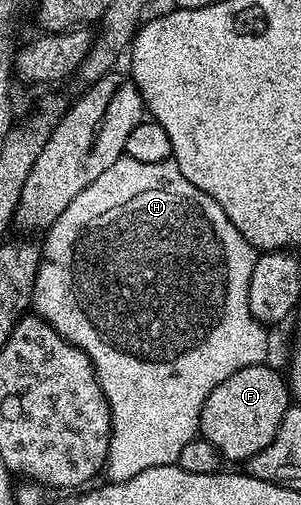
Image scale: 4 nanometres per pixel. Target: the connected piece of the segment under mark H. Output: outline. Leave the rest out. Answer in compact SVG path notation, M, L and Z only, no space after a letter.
M122 155L114 164L107 166L87 190L75 194L75 202L59 214L59 218L44 233L41 244L41 265L35 278L32 311L41 316L67 342L74 344L79 350L91 358L93 369L97 375L99 386L109 403L111 413L111 434L109 435L109 453L105 459L104 475L112 483L135 478L135 474L143 474L143 470L155 466L176 464L179 453L187 442L198 439L201 426L203 402L207 402L207 394L219 386L231 374L243 370L247 366L266 363L265 355L269 352L269 336L266 329L251 314L251 306L247 302L247 290L251 286L251 270L255 270L258 249L252 248L231 226L231 218L223 214L221 207L207 194L203 194L179 170L173 159L163 162L135 162L135 158Z

